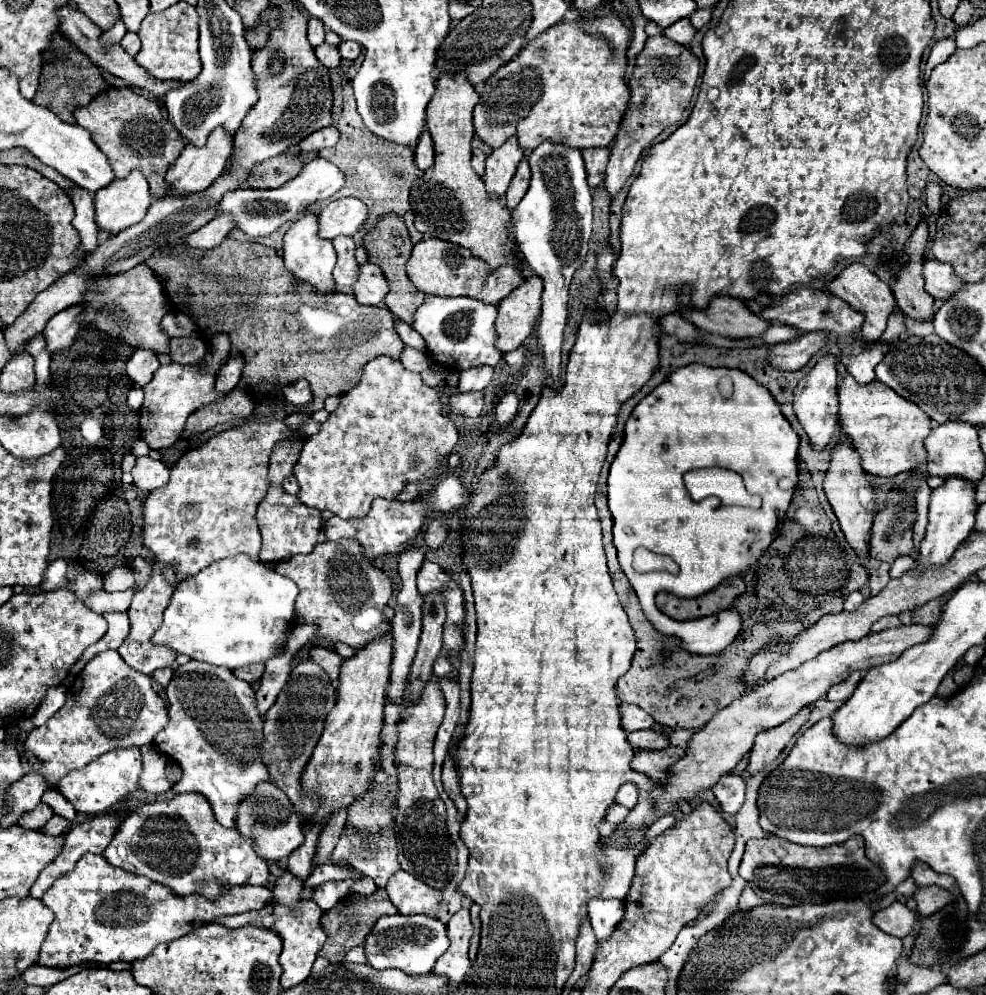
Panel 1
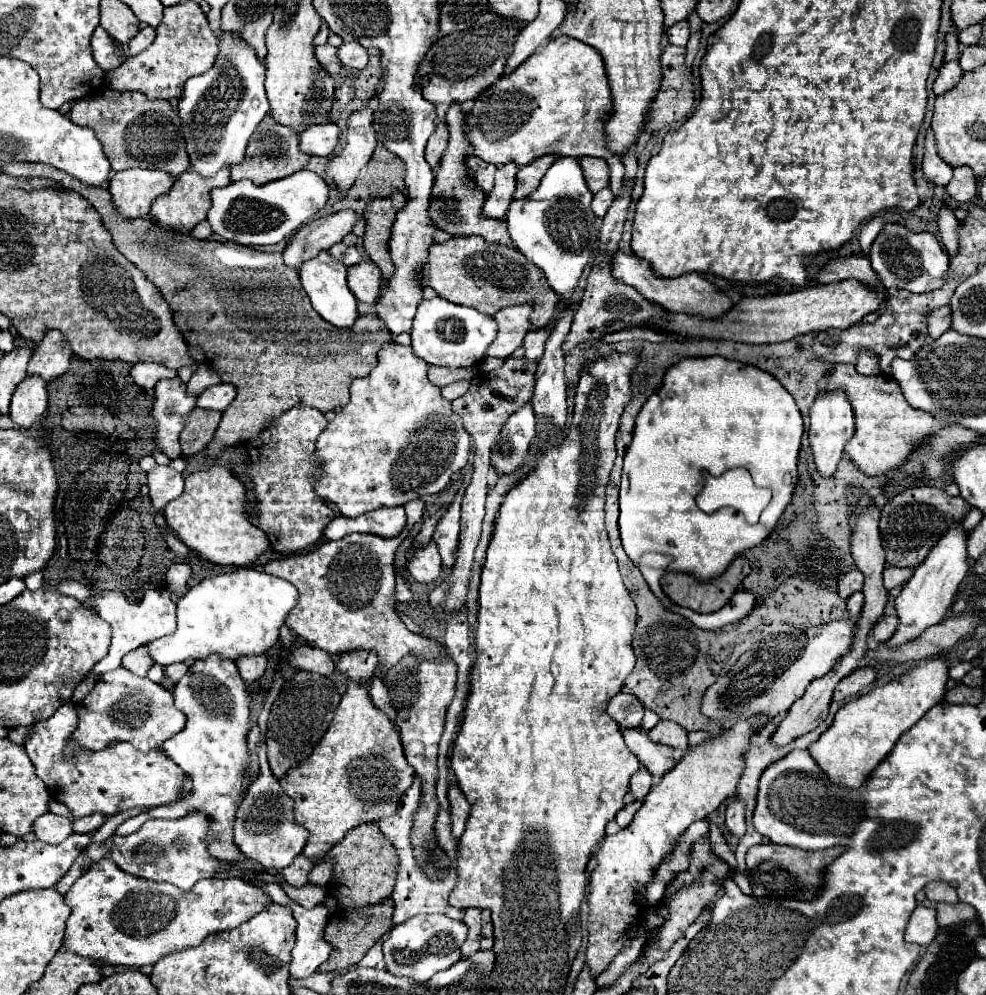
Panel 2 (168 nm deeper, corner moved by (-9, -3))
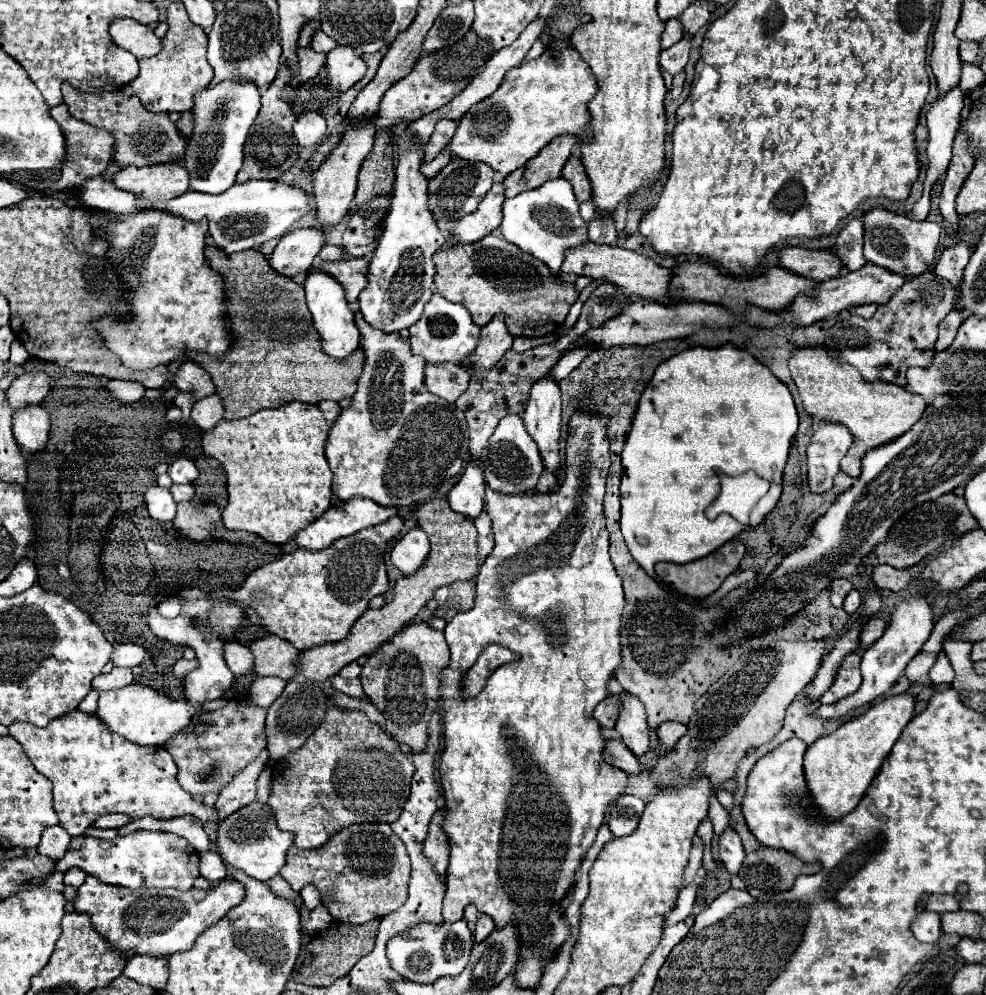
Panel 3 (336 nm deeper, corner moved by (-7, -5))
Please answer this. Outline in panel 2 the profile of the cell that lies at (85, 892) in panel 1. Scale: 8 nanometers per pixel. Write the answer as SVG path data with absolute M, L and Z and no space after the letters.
M103 858L95 862L65 894L65 902L71 906L71 916L67 920L67 932L63 946L85 958L113 964L113 966L133 966L143 968L155 964L159 958L201 944L209 934L237 928L247 922L253 914L271 904L271 898L257 886L251 886L243 878L209 878L195 884L193 890L183 892L169 882L151 882L143 878L133 878L119 870L111 860Z

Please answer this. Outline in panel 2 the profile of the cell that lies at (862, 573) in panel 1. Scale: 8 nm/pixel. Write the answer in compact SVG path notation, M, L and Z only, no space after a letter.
M851 570L851 572L841 574L839 582L837 582L837 594L841 598L849 598L853 592L863 588L863 580L865 580L865 576L859 570Z

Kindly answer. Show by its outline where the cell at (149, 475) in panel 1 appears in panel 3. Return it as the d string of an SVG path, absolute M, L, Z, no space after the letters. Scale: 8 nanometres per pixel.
M171 484L171 494L175 498L175 502L183 502L183 500L191 500L195 496L195 490L191 484Z

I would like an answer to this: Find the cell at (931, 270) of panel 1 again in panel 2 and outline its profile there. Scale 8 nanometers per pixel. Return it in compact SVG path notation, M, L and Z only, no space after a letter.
M885 224L883 232L873 240L869 260L885 288L903 288L909 292L939 288L949 270L949 256L931 232L913 232L901 224Z

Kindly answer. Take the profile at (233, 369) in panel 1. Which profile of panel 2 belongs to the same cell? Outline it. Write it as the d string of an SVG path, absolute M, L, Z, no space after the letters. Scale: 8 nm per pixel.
M215 384L211 388L207 388L199 398L197 398L197 406L203 410L217 410L223 412L235 398L235 386L231 384Z

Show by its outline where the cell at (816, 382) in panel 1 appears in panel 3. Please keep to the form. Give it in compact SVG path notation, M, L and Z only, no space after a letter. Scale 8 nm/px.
M813 422L813 436L807 446L809 488L827 492L839 472L839 462L853 444L851 432L837 422Z

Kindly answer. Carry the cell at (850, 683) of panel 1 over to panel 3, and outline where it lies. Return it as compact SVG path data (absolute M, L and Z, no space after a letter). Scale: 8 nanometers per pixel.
M851 654L847 656L847 660L843 660L839 672L837 672L837 678L835 678L835 684L831 686L831 690L819 698L821 704L835 704L847 696L851 696L853 692L859 690L863 678L861 678L861 672L859 672L859 654Z

